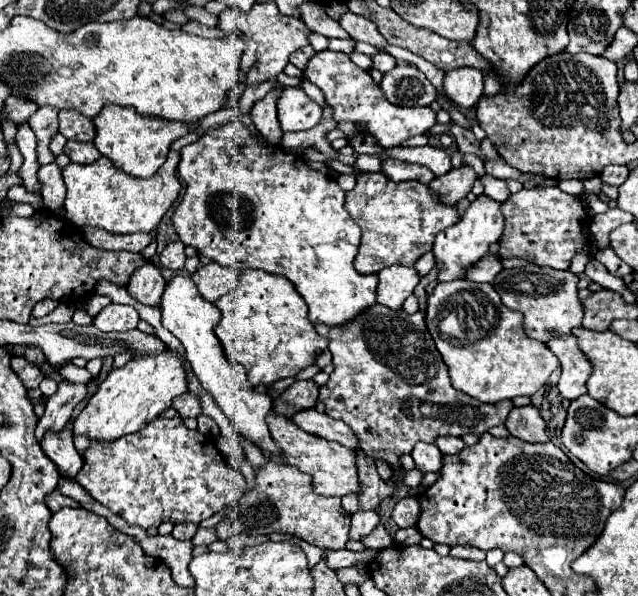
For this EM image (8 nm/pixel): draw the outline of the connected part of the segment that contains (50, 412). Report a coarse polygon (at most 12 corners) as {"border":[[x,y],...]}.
{"border":[[61,382],[47,400],[35,428],[45,432],[69,424],[75,406],[85,398],[85,384]]}

